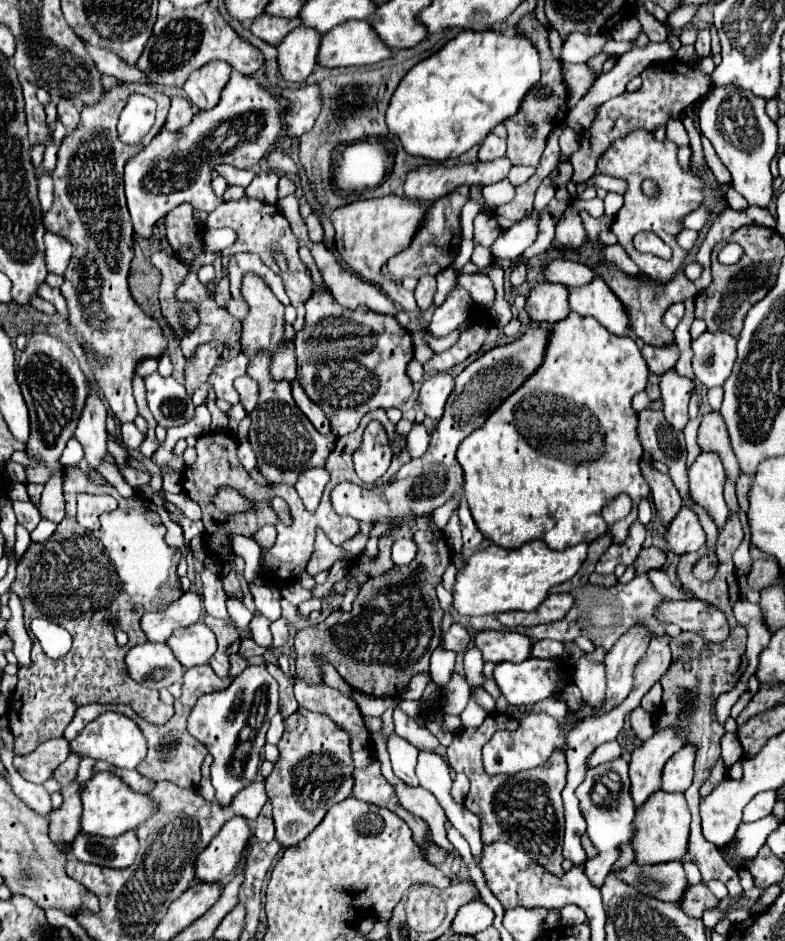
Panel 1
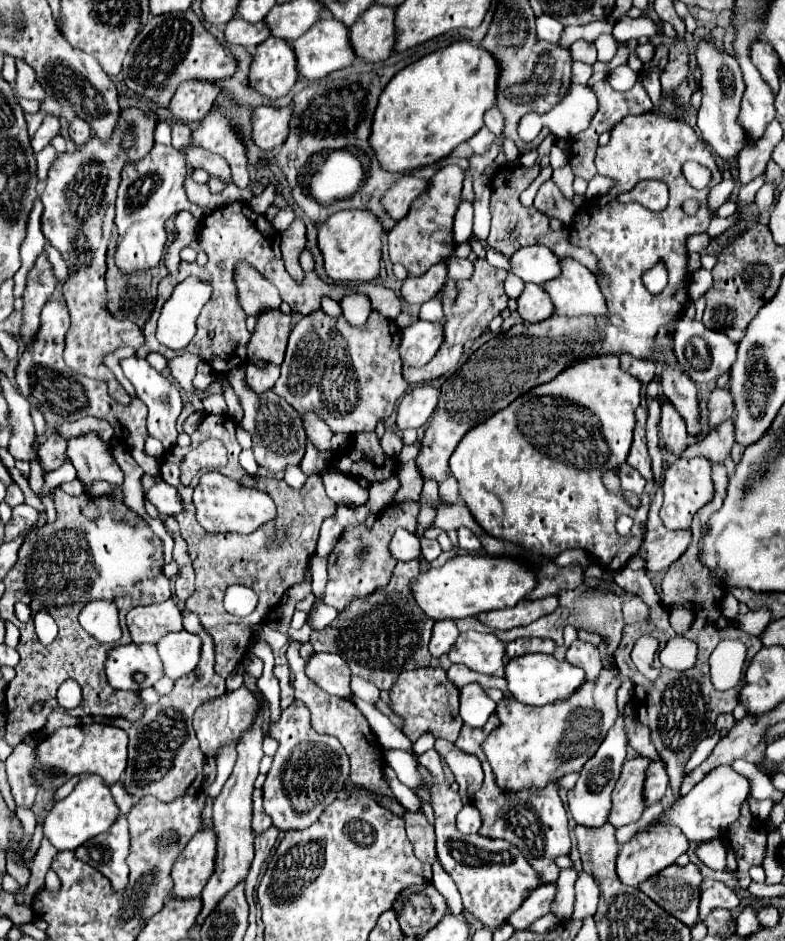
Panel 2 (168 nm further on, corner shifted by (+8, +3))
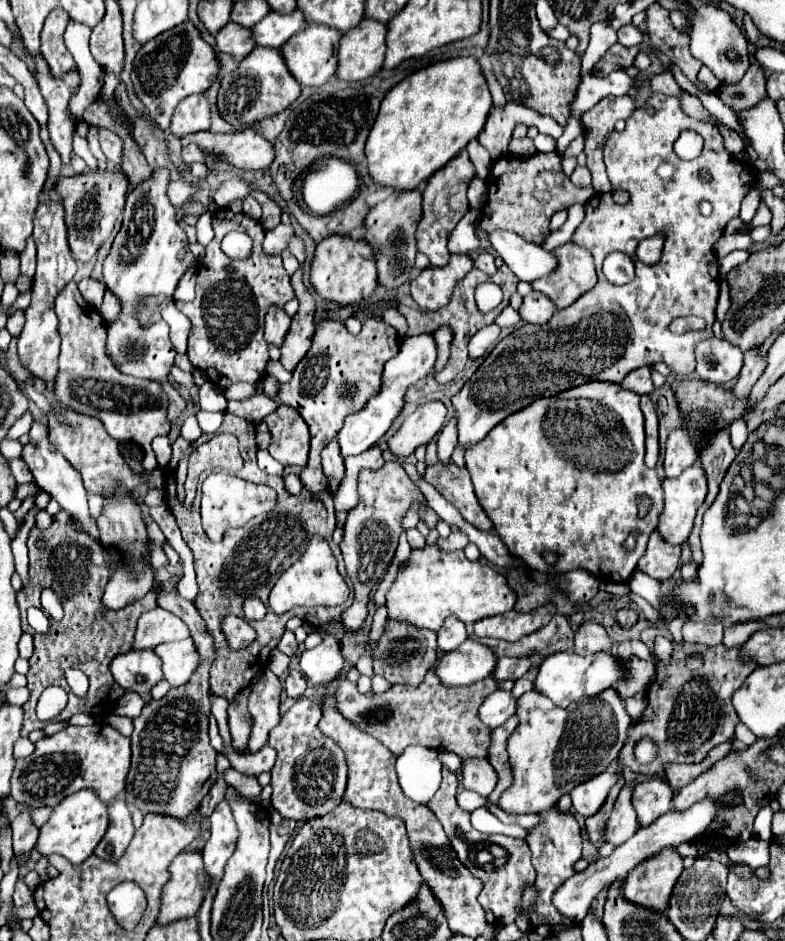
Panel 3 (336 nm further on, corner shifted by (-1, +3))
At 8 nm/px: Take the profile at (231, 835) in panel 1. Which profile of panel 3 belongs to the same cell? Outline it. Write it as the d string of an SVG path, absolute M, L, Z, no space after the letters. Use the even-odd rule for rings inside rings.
M182 851L176 855L170 873L172 877L162 893L158 923L196 915L212 885L212 877L204 869L202 851Z

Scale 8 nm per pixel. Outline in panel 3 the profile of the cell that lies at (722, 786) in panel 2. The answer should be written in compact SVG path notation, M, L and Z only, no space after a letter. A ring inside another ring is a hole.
M728 791L724 795L720 795L718 799L712 799L712 797L704 797L700 799L698 803L694 803L690 809L686 811L678 811L678 809L670 809L668 813L664 813L662 817L658 817L652 825L646 825L646 827L640 827L636 831L636 835L632 835L624 845L616 847L614 853L610 857L604 857L604 859L598 859L596 863L590 863L586 871L582 873L576 873L572 875L570 879L566 879L552 895L552 903L554 907L568 919L574 919L576 923L580 923L584 919L584 915L588 913L590 909L590 903L594 901L594 897L598 895L600 889L606 889L612 881L616 879L624 879L628 875L628 871L652 857L654 853L658 853L660 849L668 847L668 845L680 845L680 843L686 843L686 841L692 841L696 839L698 835L704 835L704 831L710 827L712 821L716 821L718 813L720 811L726 811L726 809L732 809L732 807L738 807L742 805L742 793L740 791Z

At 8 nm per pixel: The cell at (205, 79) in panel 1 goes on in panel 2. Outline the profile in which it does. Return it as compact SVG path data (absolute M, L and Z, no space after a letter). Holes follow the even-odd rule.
M187 81L179 85L177 93L169 103L171 117L185 123L197 123L209 113L217 95L219 95L219 89L215 87L215 83Z

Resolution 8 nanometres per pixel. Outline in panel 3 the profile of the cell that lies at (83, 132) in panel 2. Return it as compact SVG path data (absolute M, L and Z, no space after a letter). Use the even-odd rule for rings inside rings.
M98 127L98 141L100 141L100 147L102 147L102 153L106 155L108 161L112 163L122 163L122 141L116 133L112 133L110 129L106 127Z

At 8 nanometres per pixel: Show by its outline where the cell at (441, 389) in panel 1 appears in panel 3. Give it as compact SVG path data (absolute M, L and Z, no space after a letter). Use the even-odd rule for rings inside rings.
M430 401L420 405L414 413L410 413L402 427L388 439L390 451L396 457L408 457L416 451L420 443L428 443L434 435L444 427L446 407L440 401Z

